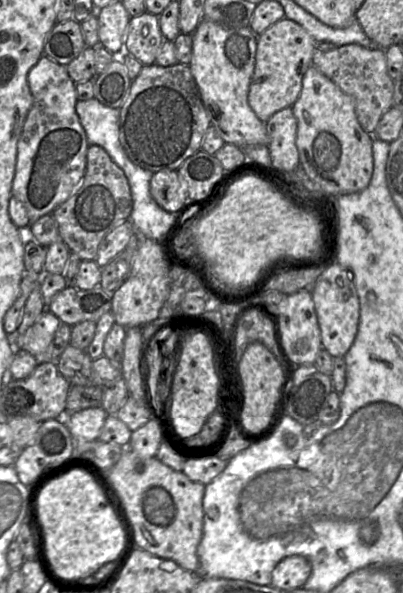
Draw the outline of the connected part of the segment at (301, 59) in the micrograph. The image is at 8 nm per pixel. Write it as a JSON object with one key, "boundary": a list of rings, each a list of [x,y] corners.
{"boundary":[[[285,17],[258,35],[248,102],[261,121],[266,123],[276,112],[292,107],[297,101],[316,46],[317,42],[301,25]]]}

